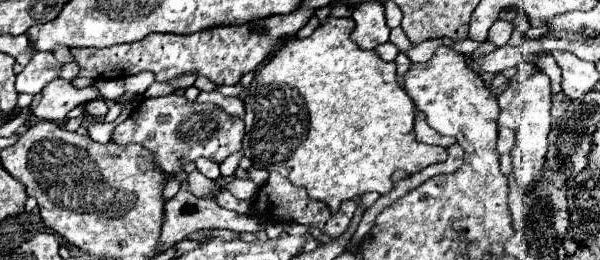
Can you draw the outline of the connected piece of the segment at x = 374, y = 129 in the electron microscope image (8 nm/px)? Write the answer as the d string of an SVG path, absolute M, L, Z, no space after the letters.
M327 18L325 24L319 24L319 28L305 40L289 40L257 74L255 74L255 82L249 86L249 94L245 96L245 144L243 144L243 154L253 162L255 168L263 168L263 170L277 170L279 174L283 174L287 180L291 180L297 186L305 186L309 196L315 200L323 200L327 202L331 212L337 212L343 200L353 200L359 198L365 192L379 192L379 194L387 194L395 188L395 182L391 180L393 172L403 170L407 174L415 174L431 164L437 162L445 162L447 160L447 148L443 146L429 146L423 142L417 142L413 132L413 124L415 124L415 104L413 100L407 96L407 92L403 90L403 86L397 82L395 76L395 62L385 62L381 60L375 52L365 52L361 50L353 40L351 40L351 28L353 28L353 20L349 18Z

